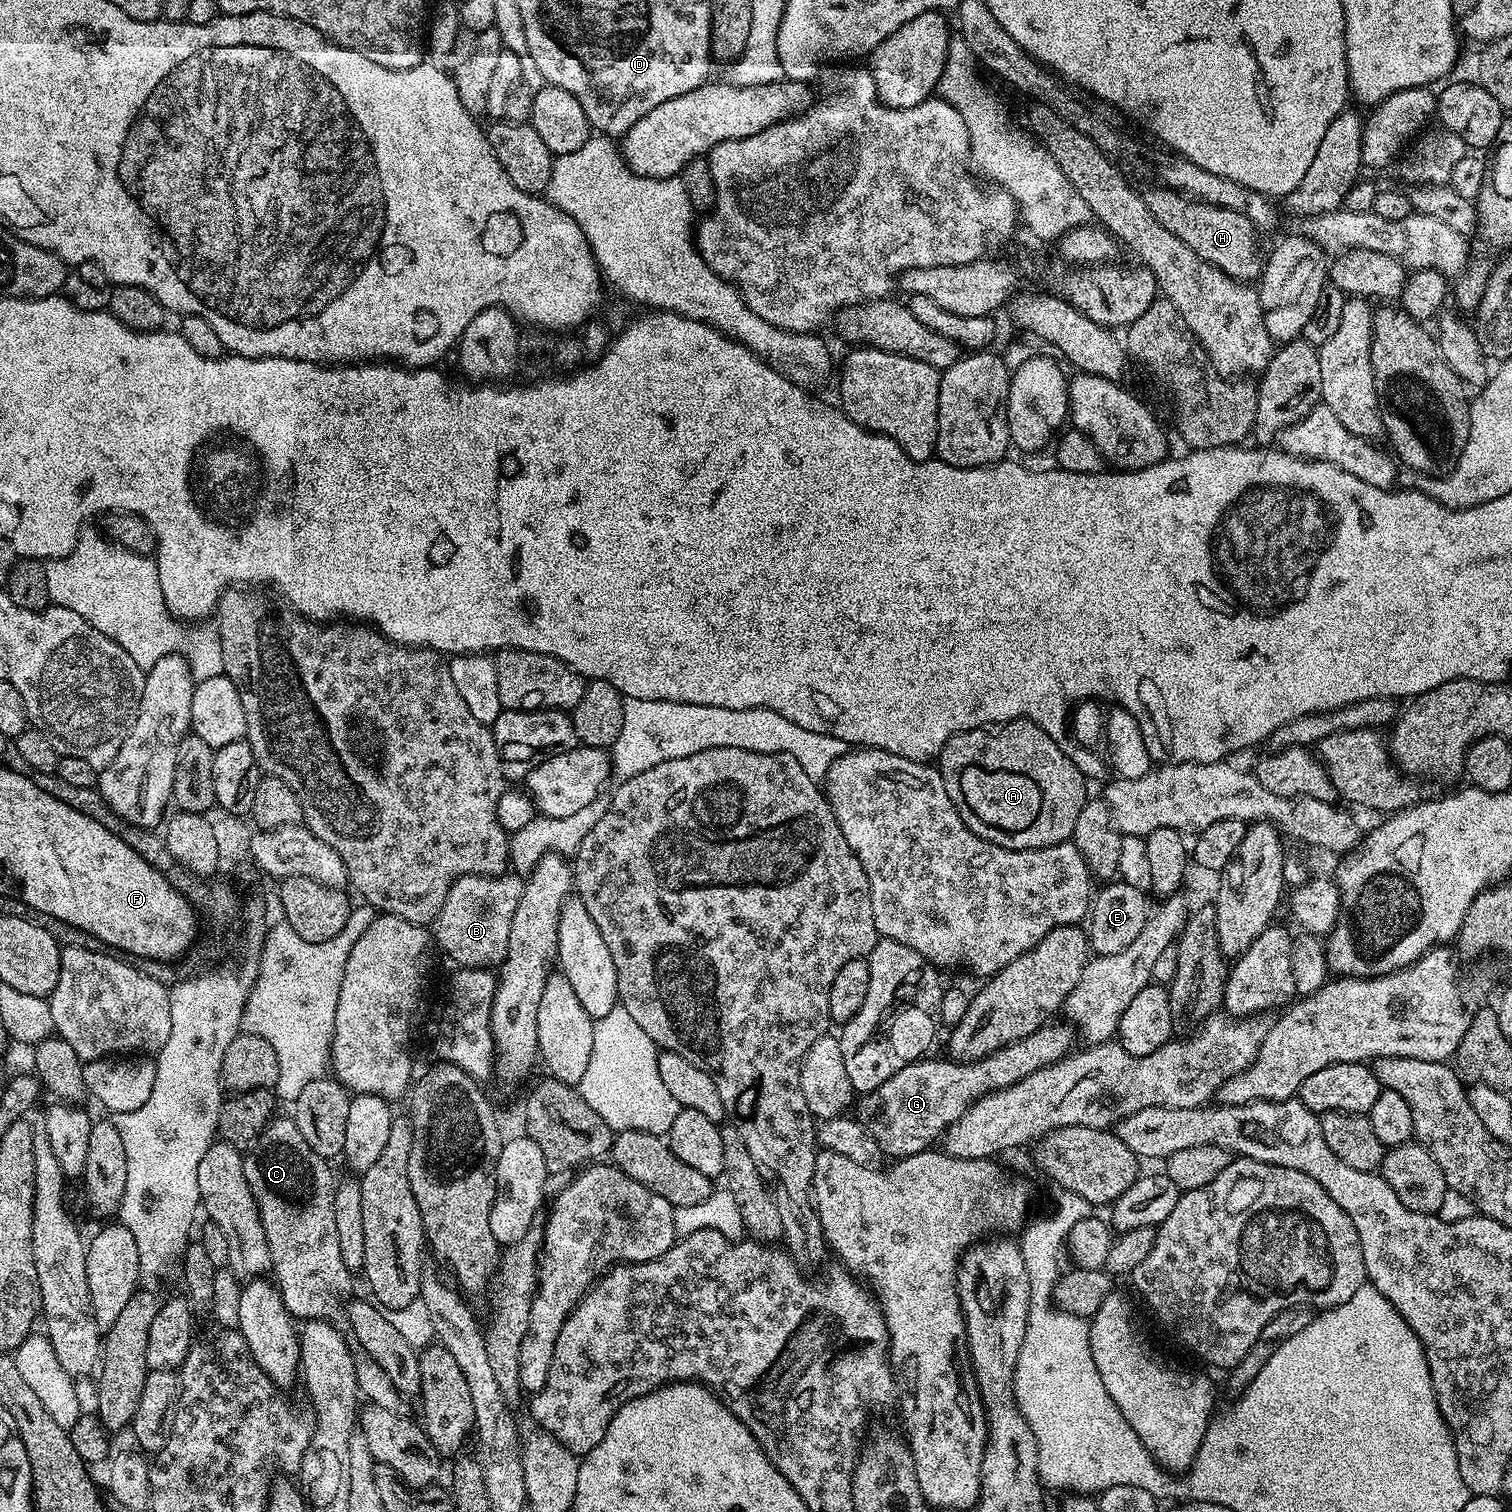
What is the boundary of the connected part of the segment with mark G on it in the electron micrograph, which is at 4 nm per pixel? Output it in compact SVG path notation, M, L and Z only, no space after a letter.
M1049 1022L1034 1034L1030 1034L981 1060L961 1062L951 1058L943 1058L944 1060L921 1058L915 1060L910 1066L902 1066L902 1070L898 1070L898 1074L890 1074L890 1078L886 1078L886 1082L882 1082L882 1086L863 1093L859 1097L860 1113L858 1113L858 1119L868 1133L878 1141L885 1157L903 1158L919 1152L927 1152L935 1145L932 1144L935 1140L937 1143L943 1137L948 1127L954 1122L958 1122L958 1118L962 1118L962 1114L966 1114L966 1110L974 1101L981 1100L986 1094L997 1092L1006 1086L1012 1086L1014 1082L1018 1082L1046 1066L1057 1064L1059 1060L1069 1055L1074 1048L1072 1045L1072 1036L1074 1040L1073 1025L1068 1022L1056 1023Z

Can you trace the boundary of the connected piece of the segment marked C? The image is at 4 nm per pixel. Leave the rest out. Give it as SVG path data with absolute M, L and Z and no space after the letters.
M292 1118L269 1120L268 1125L256 1137L252 1150L252 1156L244 1156L244 1173L246 1182L250 1182L254 1202L258 1202L258 1212L270 1246L271 1271L276 1272L274 1283L280 1289L282 1302L297 1321L335 1321L336 1315L339 1312L341 1315L342 1312L340 1296L349 1295L347 1292L352 1284L353 1273L346 1262L342 1262L342 1249L338 1246L338 1229L334 1223L334 1194L338 1180L337 1177L332 1177L332 1168L328 1165L331 1163L310 1148Z

